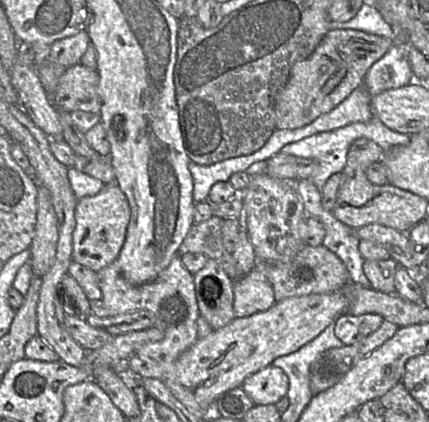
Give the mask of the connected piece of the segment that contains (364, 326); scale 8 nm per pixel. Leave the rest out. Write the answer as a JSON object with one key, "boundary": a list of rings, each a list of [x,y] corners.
{"boundary":[[[344,313],[336,319],[334,332],[344,345],[352,345],[376,331],[383,321],[383,317],[379,314],[363,314],[354,316],[349,313]]]}

